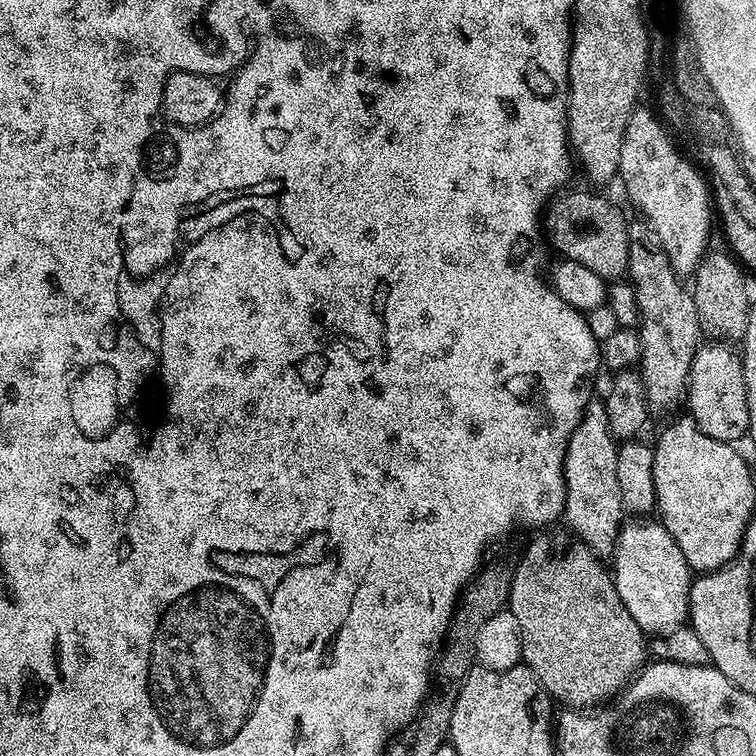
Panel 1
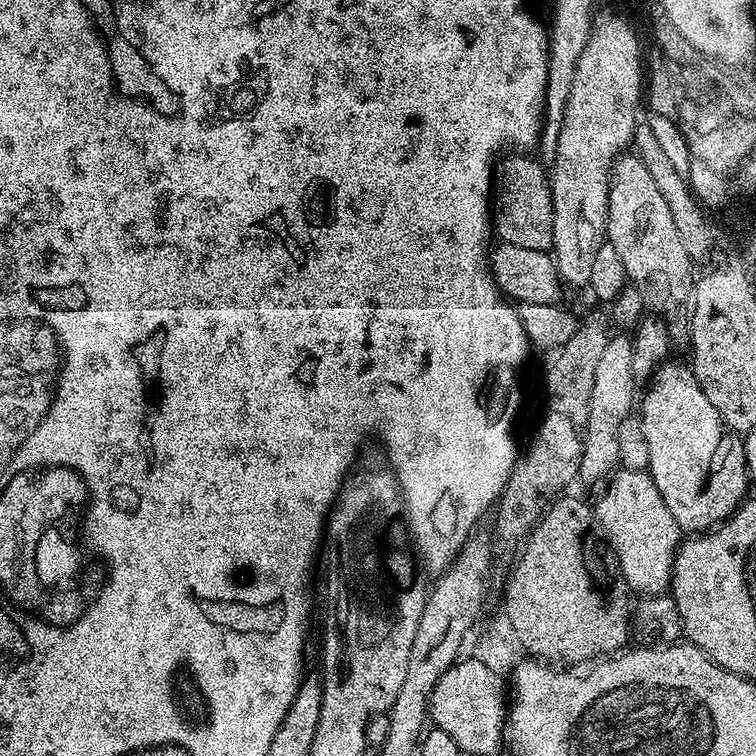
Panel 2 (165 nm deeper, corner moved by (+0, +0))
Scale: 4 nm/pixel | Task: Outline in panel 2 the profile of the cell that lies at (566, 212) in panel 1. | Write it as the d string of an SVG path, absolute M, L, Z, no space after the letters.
M508 154L499 161L494 172L490 223L497 241L548 252L552 247L552 186L545 165L543 168L539 159L531 160L528 156L531 155Z

